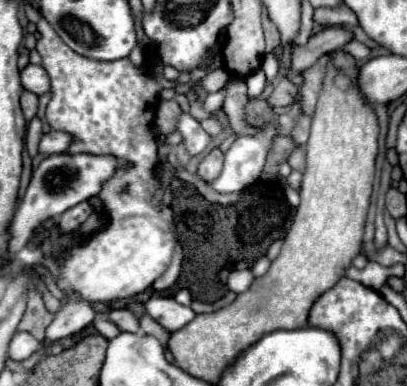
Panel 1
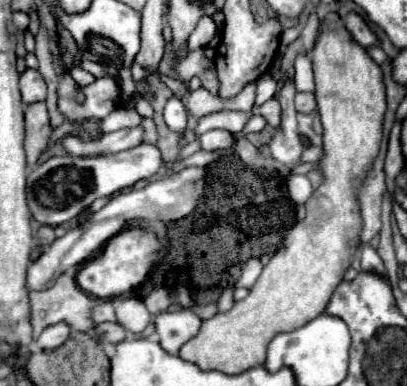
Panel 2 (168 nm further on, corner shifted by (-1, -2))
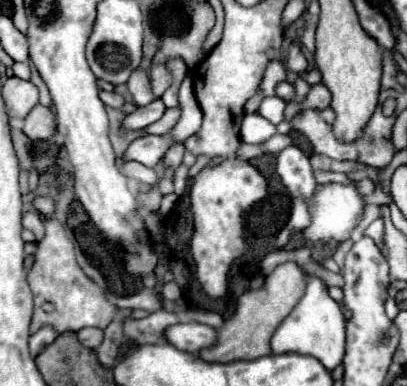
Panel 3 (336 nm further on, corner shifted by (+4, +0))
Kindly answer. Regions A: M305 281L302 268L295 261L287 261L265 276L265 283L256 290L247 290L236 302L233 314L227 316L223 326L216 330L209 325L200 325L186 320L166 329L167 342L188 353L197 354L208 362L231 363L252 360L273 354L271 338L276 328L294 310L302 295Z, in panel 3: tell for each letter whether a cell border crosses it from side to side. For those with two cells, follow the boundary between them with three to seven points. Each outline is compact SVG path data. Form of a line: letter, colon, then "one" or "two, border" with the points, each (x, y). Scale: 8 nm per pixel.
A: two, border (217, 330), (216, 342), (211, 346), (202, 348), (197, 354)

